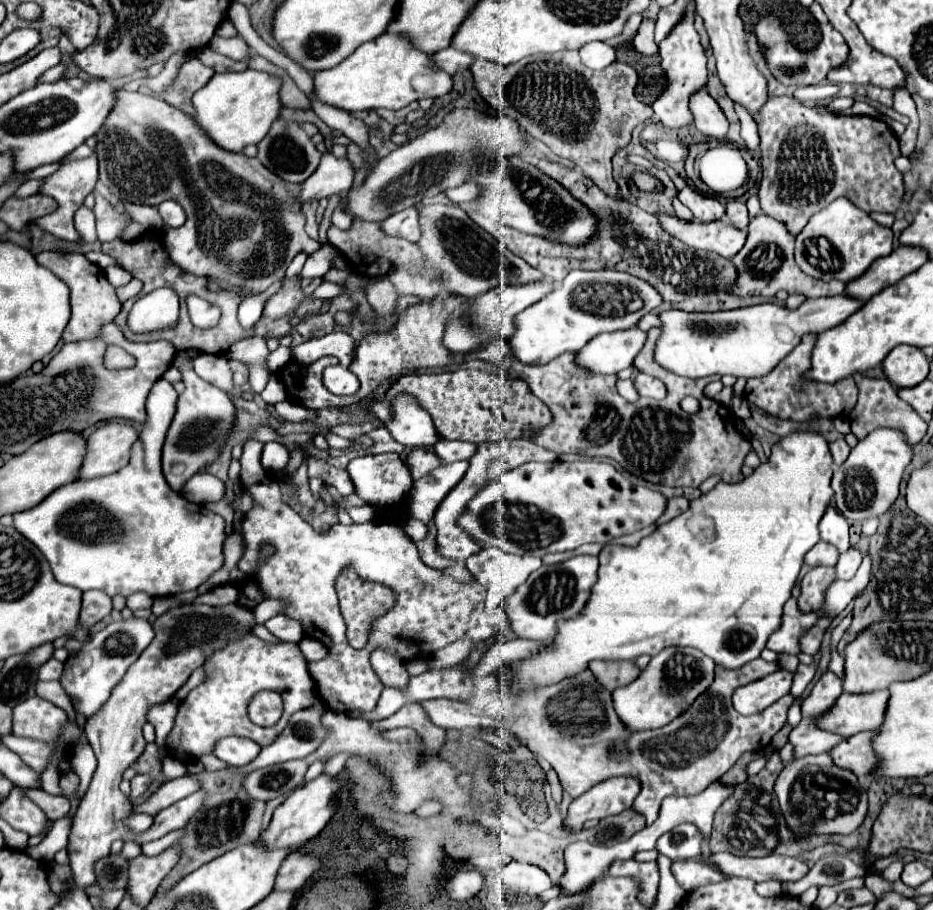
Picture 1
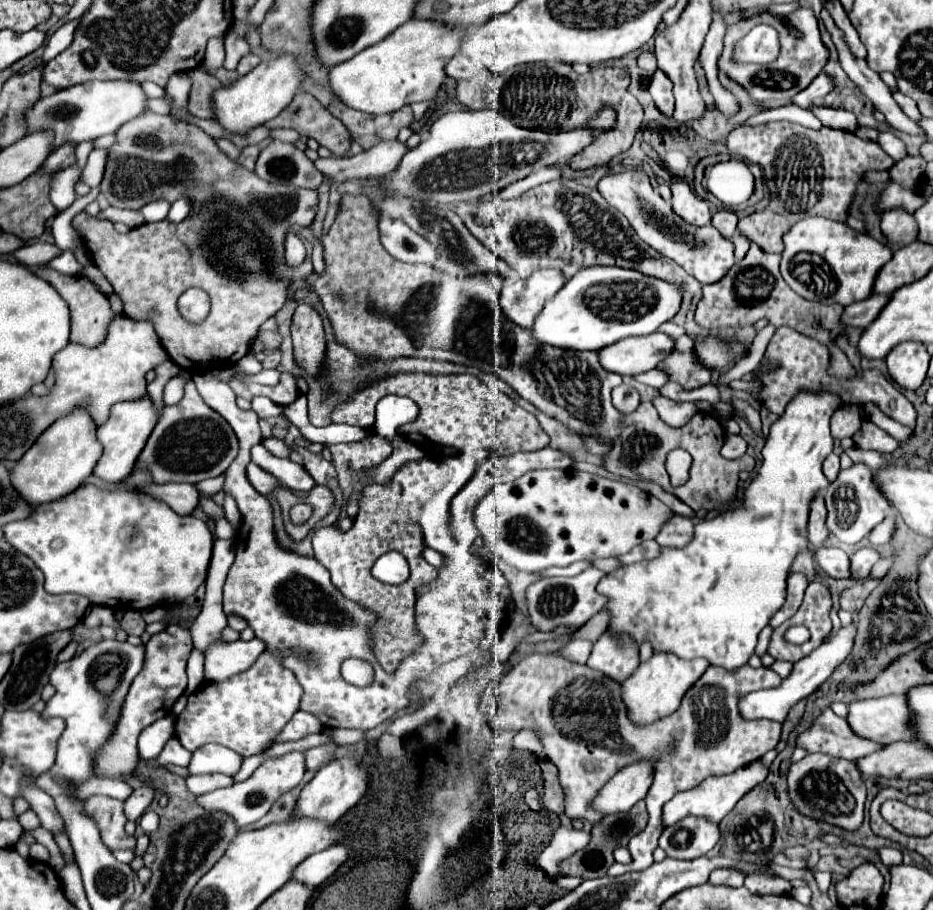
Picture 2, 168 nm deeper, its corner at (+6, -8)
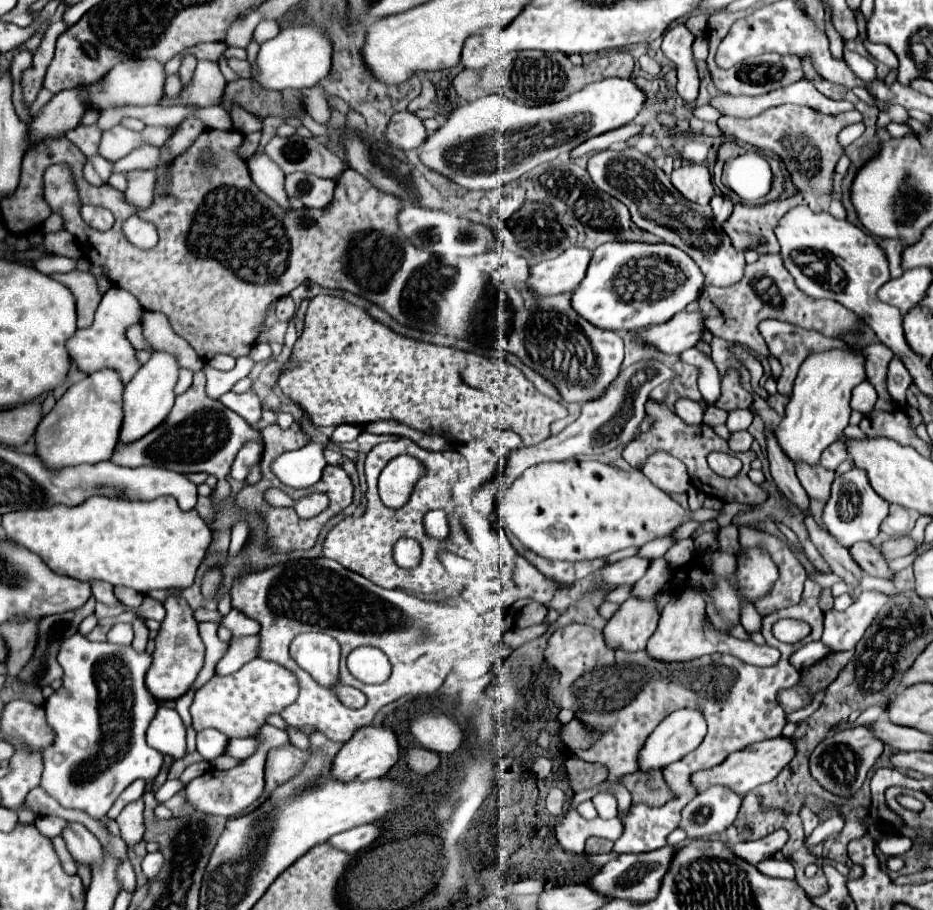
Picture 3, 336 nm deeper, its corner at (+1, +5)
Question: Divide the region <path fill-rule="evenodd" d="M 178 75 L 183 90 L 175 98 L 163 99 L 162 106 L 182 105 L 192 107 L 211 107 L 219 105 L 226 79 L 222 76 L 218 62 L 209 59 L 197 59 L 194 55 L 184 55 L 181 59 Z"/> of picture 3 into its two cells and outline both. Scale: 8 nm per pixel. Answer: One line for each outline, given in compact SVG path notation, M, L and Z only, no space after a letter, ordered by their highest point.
M184 55L184 57L182 57L181 59L181 64L180 65L180 70L178 71L178 75L180 76L180 81L182 82L182 87L188 87L189 83L191 83L196 67L197 67L197 63L198 60L196 57L194 57L194 55Z
M199 59L191 83L183 88L175 98L163 99L159 102L162 106L182 105L192 107L211 107L219 105L223 86L226 79L222 76L218 62L209 59Z

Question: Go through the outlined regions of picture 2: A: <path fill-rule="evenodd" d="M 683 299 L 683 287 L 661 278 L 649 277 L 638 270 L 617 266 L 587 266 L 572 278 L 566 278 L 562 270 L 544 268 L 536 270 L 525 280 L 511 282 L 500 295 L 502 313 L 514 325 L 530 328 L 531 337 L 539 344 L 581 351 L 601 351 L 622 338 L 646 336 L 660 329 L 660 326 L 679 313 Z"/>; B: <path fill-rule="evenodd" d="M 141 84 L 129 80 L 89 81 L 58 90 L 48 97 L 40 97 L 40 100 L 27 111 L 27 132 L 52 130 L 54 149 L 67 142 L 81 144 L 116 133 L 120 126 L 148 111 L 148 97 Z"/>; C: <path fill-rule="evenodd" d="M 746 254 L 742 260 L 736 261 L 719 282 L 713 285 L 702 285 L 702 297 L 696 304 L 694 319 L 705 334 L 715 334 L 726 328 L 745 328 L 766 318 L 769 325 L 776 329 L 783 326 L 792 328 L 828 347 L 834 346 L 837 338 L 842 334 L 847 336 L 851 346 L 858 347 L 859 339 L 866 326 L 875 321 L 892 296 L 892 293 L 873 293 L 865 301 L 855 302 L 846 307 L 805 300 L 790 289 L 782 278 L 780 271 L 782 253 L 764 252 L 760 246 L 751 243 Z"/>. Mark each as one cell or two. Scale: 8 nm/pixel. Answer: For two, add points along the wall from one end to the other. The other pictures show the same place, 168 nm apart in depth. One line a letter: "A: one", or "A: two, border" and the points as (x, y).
A: two, border (568, 278), (541, 307), (530, 329)
B: one
C: two, border (844, 307), (840, 319), (846, 325), (865, 327)

